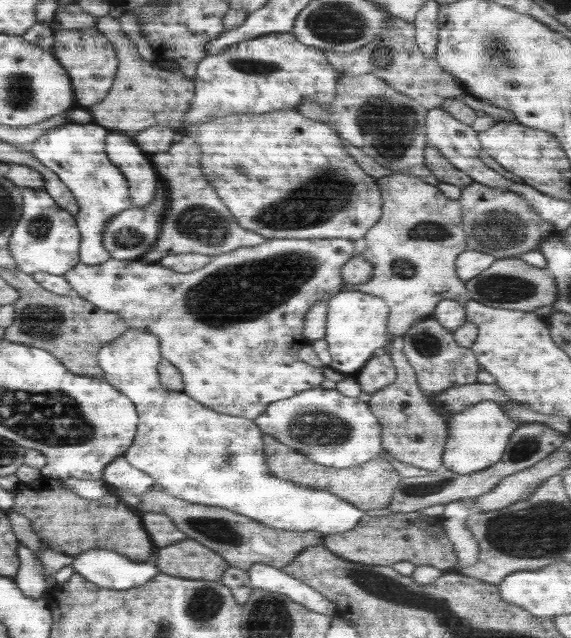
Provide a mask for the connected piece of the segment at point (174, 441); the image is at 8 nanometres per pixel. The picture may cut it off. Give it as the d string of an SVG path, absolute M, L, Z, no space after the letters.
M128 327L122 335L116 337L116 339L112 342L100 348L97 358L100 369L104 371L104 379L116 388L116 390L119 390L122 394L126 395L135 404L135 409L138 413L136 436L134 437L130 448L128 448L123 456L132 466L134 466L134 468L150 475L150 477L154 479L156 486L160 487L168 494L181 498L189 503L226 508L238 514L253 518L256 521L260 521L260 523L270 525L270 527L274 527L276 529L296 529L297 531L316 530L324 536L350 530L351 528L354 528L354 526L356 526L356 524L358 524L364 516L367 516L364 509L358 508L356 505L350 504L349 502L338 498L338 496L334 496L334 494L330 494L330 492L312 490L312 488L298 486L298 484L292 484L292 482L288 482L288 480L282 480L282 478L272 476L270 470L268 470L266 466L264 458L263 432L260 430L260 427L258 427L253 420L248 418L244 418L242 416L230 416L224 413L216 412L214 409L208 408L206 405L200 403L200 401L190 397L190 395L186 395L186 393L182 391L173 391L164 388L164 385L160 385L160 377L158 377L158 364L161 360L160 339L158 339L154 333L150 333L150 331L146 329L135 329L132 327Z

